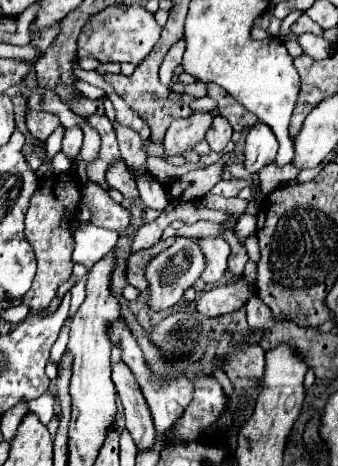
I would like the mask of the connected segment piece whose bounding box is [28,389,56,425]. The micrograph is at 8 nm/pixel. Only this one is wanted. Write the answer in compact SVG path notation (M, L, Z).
M48 389L42 397L38 397L36 401L30 401L28 407L32 413L36 413L40 423L48 425L50 419L54 417L54 401L56 401L56 393L52 389Z

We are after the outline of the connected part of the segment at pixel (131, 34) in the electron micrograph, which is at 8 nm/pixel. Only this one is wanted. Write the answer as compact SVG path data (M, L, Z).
M114 5L114 7L108 7L104 11L96 13L94 17L90 17L90 21L86 21L86 25L78 37L78 57L94 57L100 63L112 61L112 63L138 65L160 39L160 31L162 31L162 27L156 23L154 13L150 13L146 7Z

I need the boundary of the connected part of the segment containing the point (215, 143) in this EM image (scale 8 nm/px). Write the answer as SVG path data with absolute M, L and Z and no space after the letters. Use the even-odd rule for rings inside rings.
M216 115L214 121L212 121L212 127L206 133L206 141L208 141L210 149L212 151L226 149L228 143L230 143L230 137L232 137L232 127L228 125L228 121L224 117Z

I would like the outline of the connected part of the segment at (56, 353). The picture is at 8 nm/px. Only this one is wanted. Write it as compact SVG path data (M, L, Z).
M70 319L64 323L64 327L62 327L58 339L56 339L56 343L54 343L52 349L50 349L50 359L48 359L48 361L54 363L56 367L60 367L60 361L62 361L62 357L64 357L64 353L66 353L66 343L68 343L68 325L70 325Z

